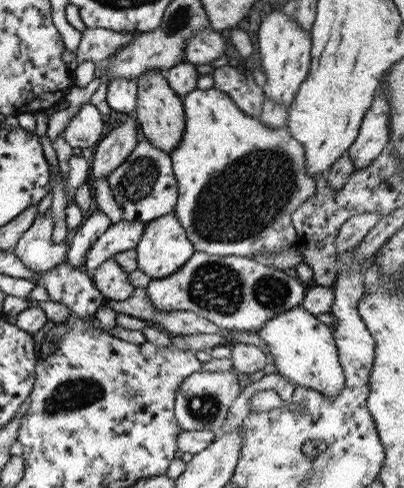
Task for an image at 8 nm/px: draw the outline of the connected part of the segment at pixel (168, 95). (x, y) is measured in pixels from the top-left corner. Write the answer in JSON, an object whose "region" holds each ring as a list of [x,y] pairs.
{"region":[[[146,71],[142,73],[137,81],[137,103],[135,106],[137,124],[143,132],[144,137],[152,146],[158,150],[172,154],[174,148],[180,144],[185,129],[185,112],[183,99],[174,92],[168,79],[162,71]]]}

